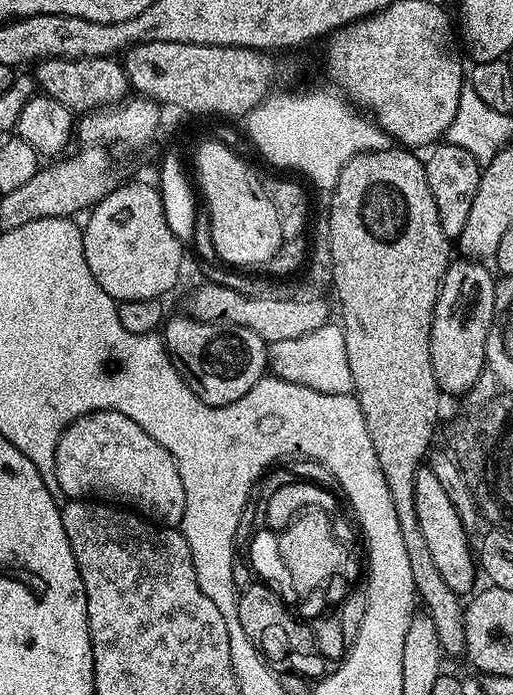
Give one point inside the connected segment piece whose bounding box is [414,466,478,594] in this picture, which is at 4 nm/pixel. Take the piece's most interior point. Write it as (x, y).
(446, 538)

